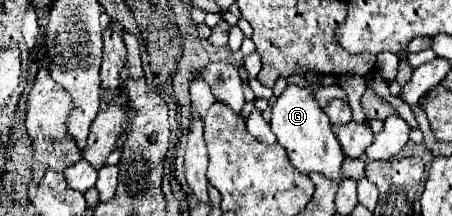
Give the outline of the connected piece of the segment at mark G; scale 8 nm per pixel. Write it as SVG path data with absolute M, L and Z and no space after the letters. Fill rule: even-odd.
M287 85L287 89L277 97L273 109L271 109L271 131L277 135L277 141L285 147L289 163L295 171L309 175L309 173L321 173L333 183L341 183L341 163L345 159L341 145L337 137L331 131L329 117L323 113L323 109L315 103L313 91L303 89L297 85Z

